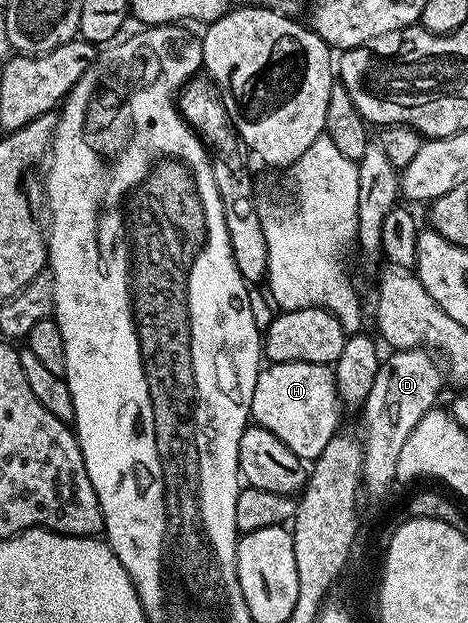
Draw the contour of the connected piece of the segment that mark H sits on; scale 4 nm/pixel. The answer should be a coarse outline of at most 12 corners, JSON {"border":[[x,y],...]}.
{"border":[[322,362],[260,369],[251,418],[314,460],[340,429]]}

